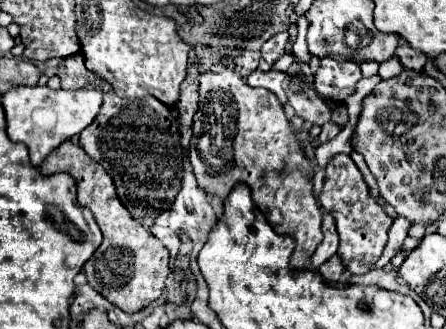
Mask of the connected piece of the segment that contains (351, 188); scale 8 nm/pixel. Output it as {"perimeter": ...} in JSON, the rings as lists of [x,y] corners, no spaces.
{"perimeter":[[[336,154],[330,158],[326,166],[326,178],[324,178],[324,190],[320,194],[320,204],[336,220],[336,230],[340,236],[338,256],[342,264],[352,274],[366,274],[380,258],[388,240],[388,228],[392,226],[394,218],[382,206],[378,206],[376,200],[370,196],[360,170],[356,168],[354,160],[348,154]]]}

